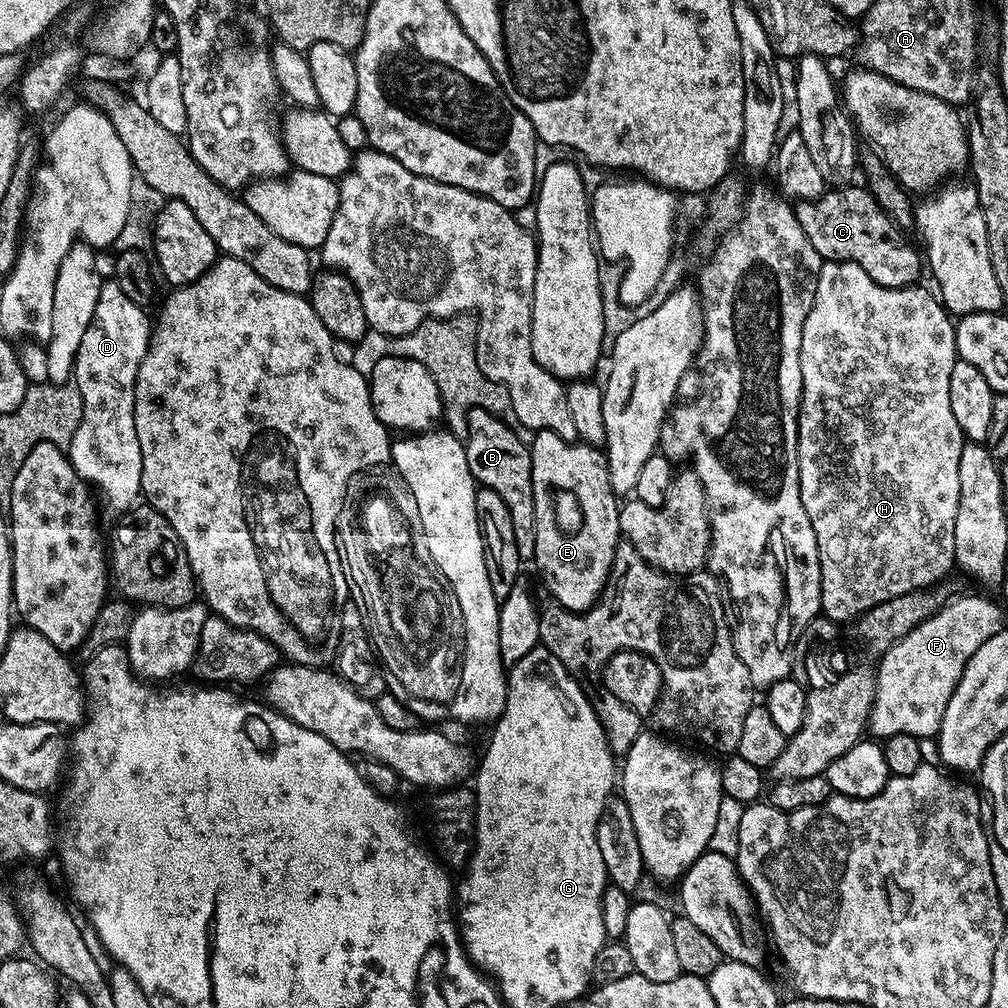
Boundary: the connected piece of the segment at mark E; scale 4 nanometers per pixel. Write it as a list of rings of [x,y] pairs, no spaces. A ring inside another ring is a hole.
[[[537,431],[530,440],[532,449],[532,485],[534,486],[534,522],[536,537],[535,567],[540,567],[544,584],[555,603],[566,610],[587,612],[594,607],[604,591],[612,572],[616,545],[621,543],[620,504],[610,484],[607,455],[599,447],[562,439],[553,432]]]

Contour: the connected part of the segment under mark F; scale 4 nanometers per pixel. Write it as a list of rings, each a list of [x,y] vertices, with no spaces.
[[[960,596],[941,608],[939,605],[930,618],[916,624],[914,630],[879,657],[880,669],[874,672],[876,697],[868,715],[871,735],[876,738],[896,734],[935,737],[945,723],[948,699],[967,660],[1005,624],[1003,610],[984,596]]]

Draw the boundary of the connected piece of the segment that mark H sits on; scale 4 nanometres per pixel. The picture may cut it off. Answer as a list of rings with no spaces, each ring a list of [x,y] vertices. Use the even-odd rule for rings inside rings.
[[[825,260],[821,263],[820,273],[816,276],[816,293],[810,314],[806,314],[806,326],[802,326],[802,350],[800,361],[802,362],[802,398],[800,399],[800,419],[796,421],[796,453],[798,454],[798,474],[800,475],[800,497],[802,506],[806,510],[806,518],[810,518],[810,526],[814,528],[814,538],[818,546],[818,558],[820,559],[820,611],[823,615],[835,622],[855,621],[857,616],[866,610],[878,606],[895,596],[901,596],[907,592],[919,592],[927,589],[928,584],[940,580],[948,571],[954,568],[954,518],[956,517],[956,495],[958,494],[958,474],[956,473],[956,457],[958,445],[962,440],[962,433],[958,422],[954,422],[954,412],[950,410],[950,396],[948,394],[948,371],[952,369],[952,363],[957,360],[956,349],[953,347],[954,324],[943,304],[931,291],[920,288],[921,286],[909,286],[907,288],[883,288],[878,286],[868,277],[866,272],[854,262],[842,262],[841,260]]]

